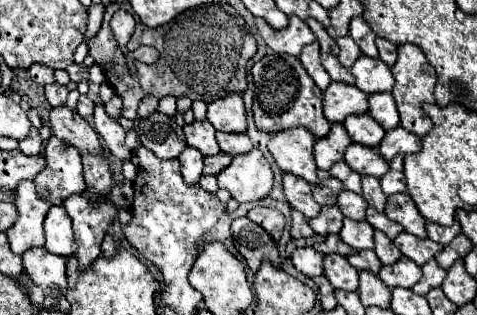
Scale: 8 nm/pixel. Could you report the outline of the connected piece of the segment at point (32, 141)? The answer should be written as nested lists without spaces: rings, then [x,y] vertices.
[[[31,127],[29,135],[23,141],[19,141],[19,149],[25,155],[39,155],[41,153],[41,145],[43,145],[43,141],[41,141],[39,129],[35,129],[35,127]]]

